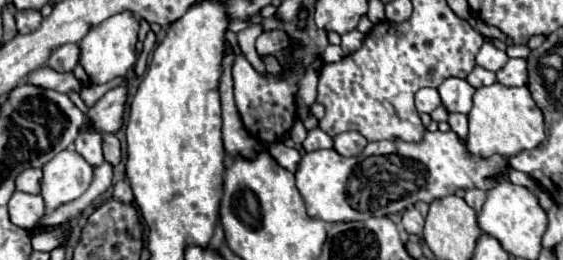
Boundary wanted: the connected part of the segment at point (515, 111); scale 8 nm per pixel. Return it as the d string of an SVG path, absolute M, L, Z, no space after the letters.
M500 83L480 87L474 93L474 107L468 113L468 149L474 155L494 155L500 153L506 159L512 155L524 151L524 149L534 149L540 145L546 137L544 133L544 115L540 113L540 107L536 101L532 101L530 89L524 87L506 87Z

